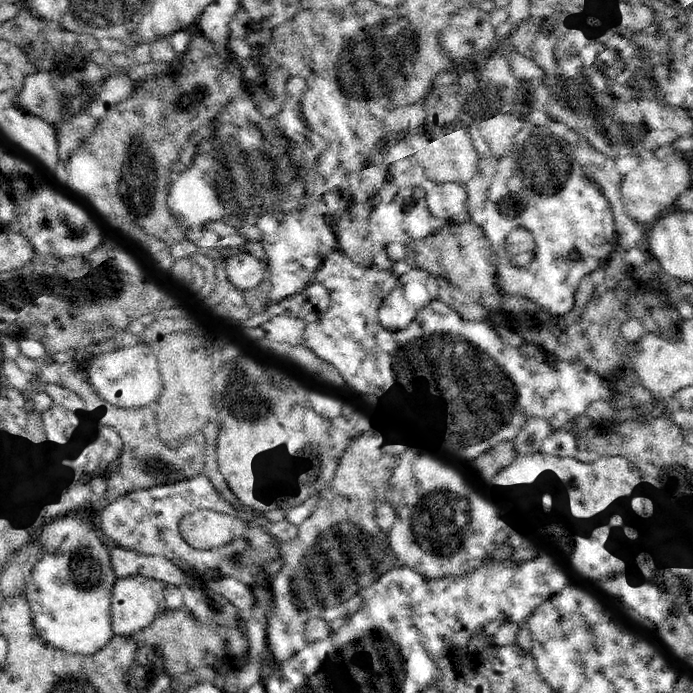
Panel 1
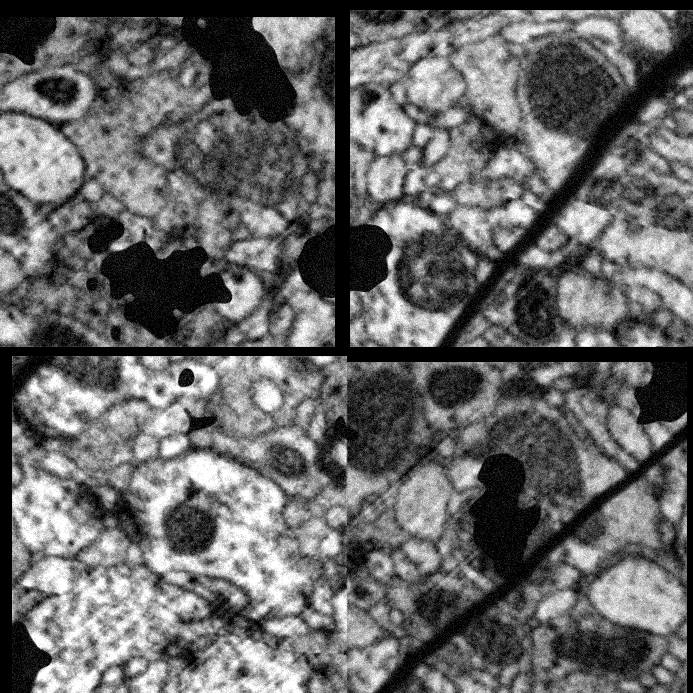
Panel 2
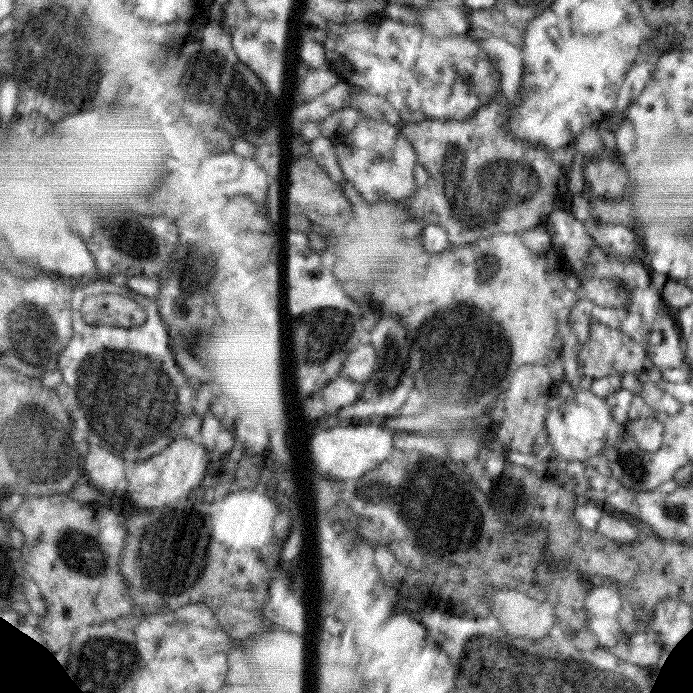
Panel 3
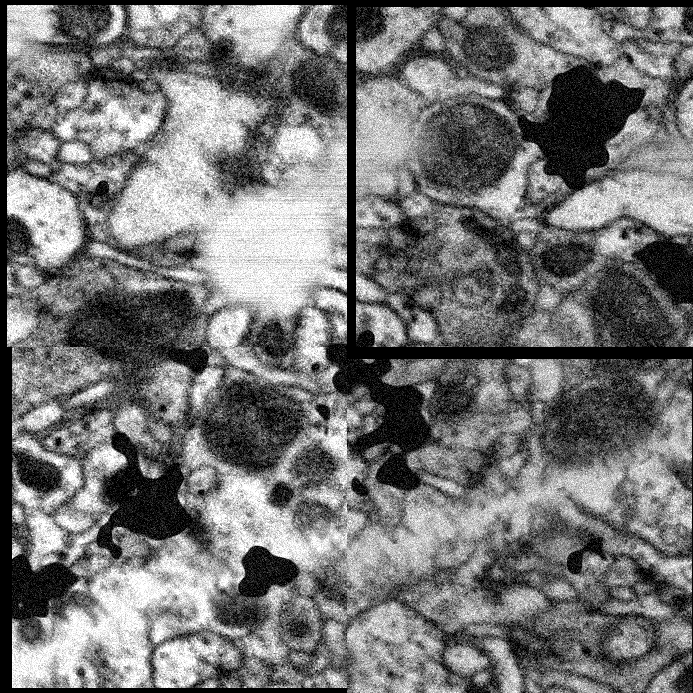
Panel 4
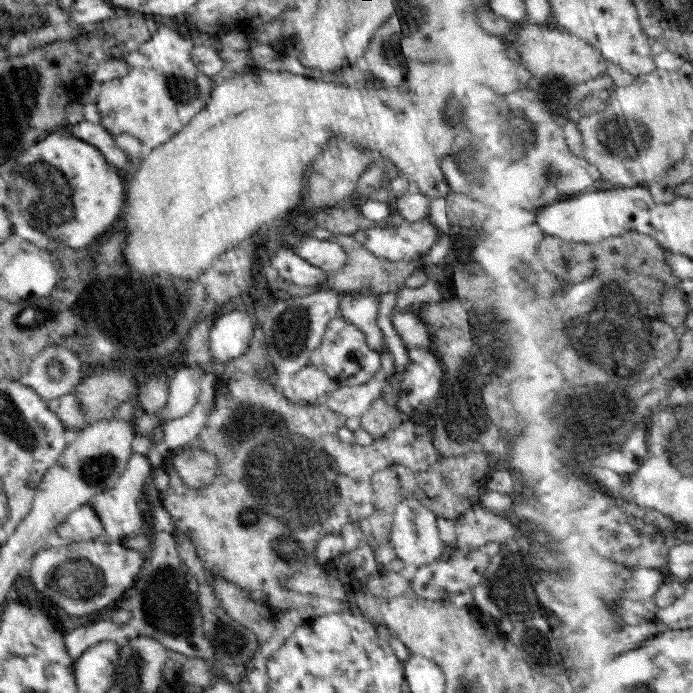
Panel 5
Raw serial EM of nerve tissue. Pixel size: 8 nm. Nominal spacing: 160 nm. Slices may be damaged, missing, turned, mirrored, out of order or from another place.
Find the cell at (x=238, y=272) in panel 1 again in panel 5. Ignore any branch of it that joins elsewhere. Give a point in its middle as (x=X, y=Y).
(x=232, y=333)

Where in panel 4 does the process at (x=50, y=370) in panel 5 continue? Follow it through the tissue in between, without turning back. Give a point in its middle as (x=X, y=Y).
(x=50, y=414)

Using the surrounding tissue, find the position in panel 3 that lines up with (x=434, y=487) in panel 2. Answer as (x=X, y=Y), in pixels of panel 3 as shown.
(x=148, y=472)

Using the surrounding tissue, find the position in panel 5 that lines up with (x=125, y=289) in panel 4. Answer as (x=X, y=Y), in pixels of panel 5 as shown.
(x=150, y=267)

